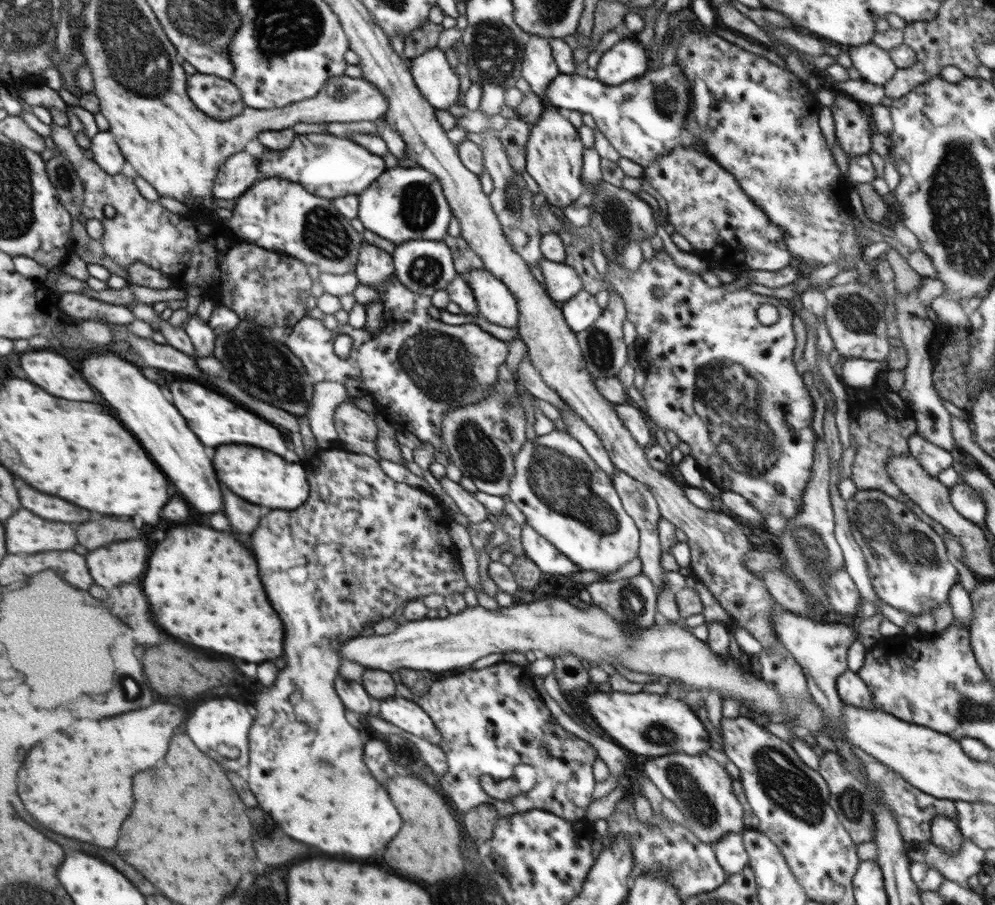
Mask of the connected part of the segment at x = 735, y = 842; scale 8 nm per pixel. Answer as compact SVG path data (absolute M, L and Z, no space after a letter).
M729 832L716 842L716 858L719 865L729 875L736 874L749 864L742 832Z

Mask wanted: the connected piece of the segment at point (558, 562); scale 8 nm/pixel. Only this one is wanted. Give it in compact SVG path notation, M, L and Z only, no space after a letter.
M529 524L522 529L521 541L524 552L530 557L542 573L571 576L579 571L576 563L564 556L557 548L540 536Z

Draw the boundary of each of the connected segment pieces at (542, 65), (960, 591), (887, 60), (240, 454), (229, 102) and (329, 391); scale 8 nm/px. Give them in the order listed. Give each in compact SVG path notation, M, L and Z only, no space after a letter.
M530 34L525 46L521 76L528 82L531 90L540 97L544 109L556 108L556 106L551 106L545 100L543 94L545 93L546 87L560 73L551 53L549 39Z
M962 568L960 574L962 574L962 578L966 576L966 582L959 580L951 589L950 608L952 609L952 613L954 613L954 619L962 627L969 629L970 621L972 621L972 601L968 590L974 590L977 587L979 578L975 573L970 572L970 569L966 570L966 568Z
M874 43L849 46L853 67L866 82L876 86L884 86L893 74L900 70L889 55L889 51Z
M244 444L220 446L214 456L214 468L216 468L216 476L234 494L238 494L240 498L252 504L260 504L272 510L292 510L304 504L309 497L310 487L306 480L306 470L300 464L286 462L284 458L260 448L252 448Z
M188 74L186 91L204 114L216 120L230 120L247 107L234 83L219 76Z
M315 382L307 418L319 449L331 449L338 444L334 413L345 400L351 399L354 397L339 382Z

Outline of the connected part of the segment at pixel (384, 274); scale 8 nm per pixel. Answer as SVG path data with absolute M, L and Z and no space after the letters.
M362 243L355 269L359 283L376 288L394 274L393 267L393 256L390 253L370 243Z

